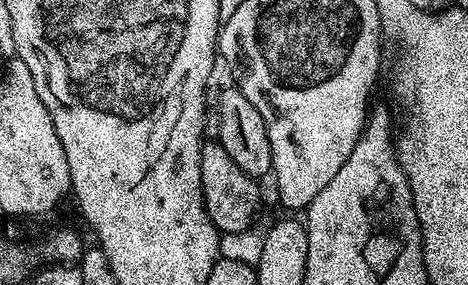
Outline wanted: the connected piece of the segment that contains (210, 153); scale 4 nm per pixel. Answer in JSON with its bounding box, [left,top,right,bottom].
[197,140,261,234]

